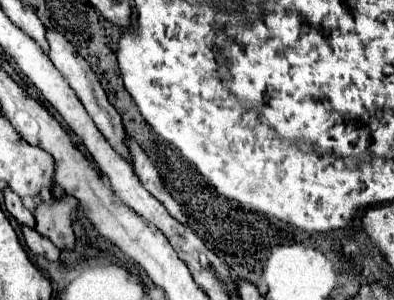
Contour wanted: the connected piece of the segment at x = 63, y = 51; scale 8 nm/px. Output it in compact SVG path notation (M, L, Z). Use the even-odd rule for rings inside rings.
M48 29L46 37L48 37L48 43L50 43L50 53L48 53L48 57L50 57L50 61L54 63L54 67L58 67L58 71L62 73L62 77L64 77L64 79L68 81L68 85L74 89L74 93L76 93L78 99L82 101L84 109L86 109L88 115L94 119L96 127L98 127L100 133L106 137L106 141L114 147L114 151L120 153L128 163L132 163L130 149L128 149L128 145L126 145L126 133L124 133L124 127L122 127L120 113L118 113L118 111L112 107L112 103L108 101L108 97L106 97L106 93L104 93L104 89L102 89L98 77L94 75L94 71L90 69L90 65L86 63L86 59L80 57L80 55L74 51L72 43L70 43L62 33L58 33L58 31L54 31L54 29Z

